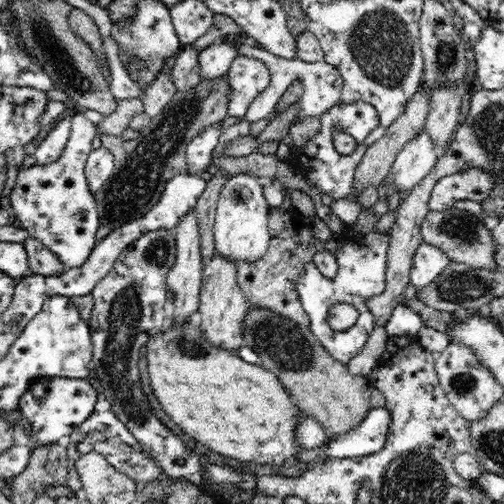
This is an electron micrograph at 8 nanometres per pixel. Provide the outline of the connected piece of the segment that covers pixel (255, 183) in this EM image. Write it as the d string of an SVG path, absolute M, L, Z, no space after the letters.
M235 174L227 177L218 198L214 222L214 247L228 261L236 261L236 266L244 261L257 261L267 250L270 242L268 218L270 206L263 193L264 181L250 174Z

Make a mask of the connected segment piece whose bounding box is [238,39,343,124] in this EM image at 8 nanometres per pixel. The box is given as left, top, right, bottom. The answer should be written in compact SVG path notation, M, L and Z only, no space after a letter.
M243 39L242 43L238 44L238 53L258 59L270 69L270 84L249 106L244 119L251 122L262 120L272 114L275 110L275 104L282 98L284 89L290 86L294 80L299 80L303 84L303 96L299 101L299 113L293 118L291 124L298 124L304 118L312 118L312 116L322 116L330 106L341 103L341 93L343 90L343 78L340 71L331 64L322 60L320 62L307 63L298 58L286 59L264 48L258 48L254 43Z

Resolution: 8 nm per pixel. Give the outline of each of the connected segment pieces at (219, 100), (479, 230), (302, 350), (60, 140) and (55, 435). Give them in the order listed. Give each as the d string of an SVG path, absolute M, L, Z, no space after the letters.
M228 75L202 79L198 86L188 88L184 92L176 92L160 114L151 121L146 121L144 131L140 135L137 132L135 139L124 140L122 136L115 137L97 132L101 146L113 154L116 168L101 190L94 194L98 203L100 225L109 226L111 230L118 228L142 218L156 206L168 180L184 172L186 145L202 130L222 121L226 116L229 103L226 80Z
M429 210L420 224L424 243L440 249L451 261L467 264L472 268L498 269L494 260L495 244L491 230L486 228L483 219L465 210Z
M249 308L242 326L243 345L251 348L261 359L262 367L276 375L285 386L291 401L305 416L314 417L325 427L329 440L320 448L302 449L296 455L302 462L316 462L321 450L340 434L354 430L368 414L373 383L352 375L346 365L330 357L322 343L308 327L301 327L288 318L264 308Z
M64 114L61 120L48 132L47 136L40 143L36 143L36 151L31 160L45 165L54 162L67 145L71 131L72 122L68 114Z
M56 377L34 379L28 390L20 396L19 411L30 423L30 440L37 446L58 442L63 436L72 435L93 413L98 393L86 379Z

